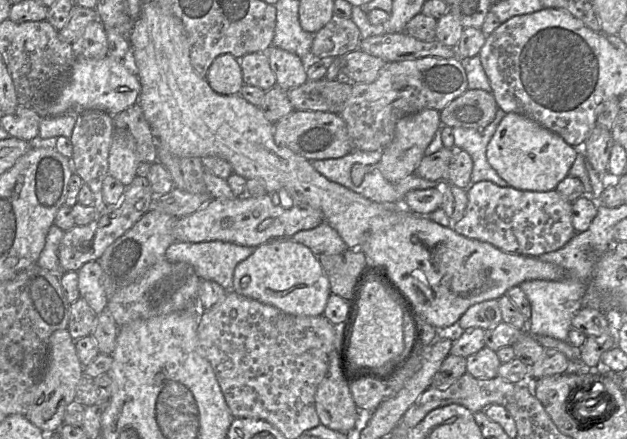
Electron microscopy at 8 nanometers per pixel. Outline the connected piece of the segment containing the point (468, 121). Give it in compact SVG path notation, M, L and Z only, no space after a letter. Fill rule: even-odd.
M467 89L440 111L441 126L484 129L494 120L498 108L492 93Z

